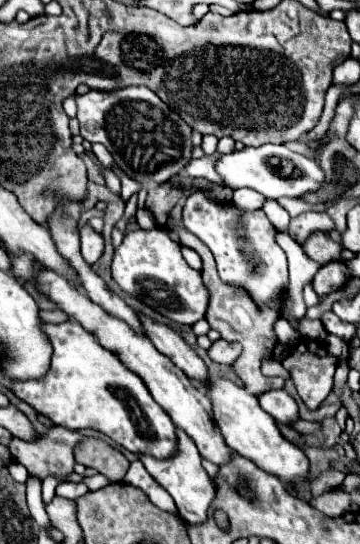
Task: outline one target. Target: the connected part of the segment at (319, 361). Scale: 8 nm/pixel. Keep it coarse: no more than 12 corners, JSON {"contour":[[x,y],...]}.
{"contour":[[300,341],[282,365],[304,405],[318,409],[332,391],[336,357]]}

